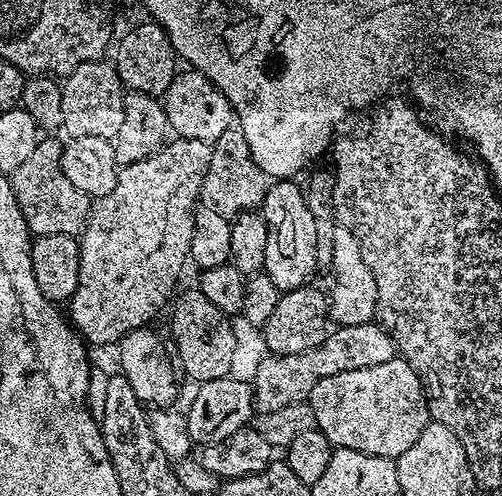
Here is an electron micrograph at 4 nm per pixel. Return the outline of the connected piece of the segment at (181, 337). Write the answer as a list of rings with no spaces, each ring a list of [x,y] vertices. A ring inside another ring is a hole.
[[[193,287],[190,293],[179,297],[172,302],[173,318],[169,321],[169,329],[173,332],[172,348],[175,350],[180,372],[184,376],[186,373],[193,383],[230,376],[234,372],[233,360],[237,357],[237,337],[229,322],[232,320],[226,313],[219,311],[219,307],[215,307],[215,303],[211,303],[211,299],[207,299],[200,288]]]

